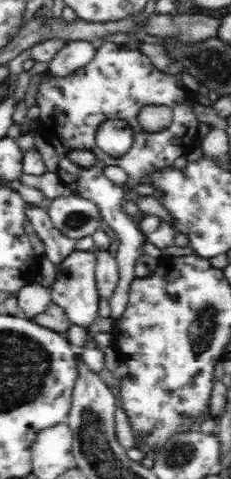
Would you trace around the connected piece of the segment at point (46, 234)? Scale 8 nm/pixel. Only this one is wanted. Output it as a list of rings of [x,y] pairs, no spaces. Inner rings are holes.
[[[29,204],[25,212],[36,235],[44,243],[45,255],[54,263],[56,273],[61,273],[61,263],[65,263],[65,259],[75,251],[76,239],[63,234],[63,231],[53,225],[50,215],[42,206]]]

